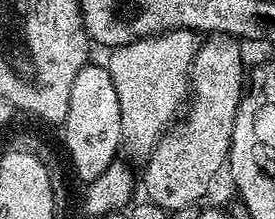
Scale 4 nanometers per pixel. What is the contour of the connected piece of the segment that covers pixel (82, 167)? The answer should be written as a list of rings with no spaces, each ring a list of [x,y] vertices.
[[[89,63],[80,71],[72,89],[64,130],[70,163],[82,181],[100,177],[100,173],[104,173],[104,169],[108,169],[108,165],[119,158],[118,146],[124,143],[120,125],[120,101],[116,97],[116,85],[112,85],[107,66]]]

